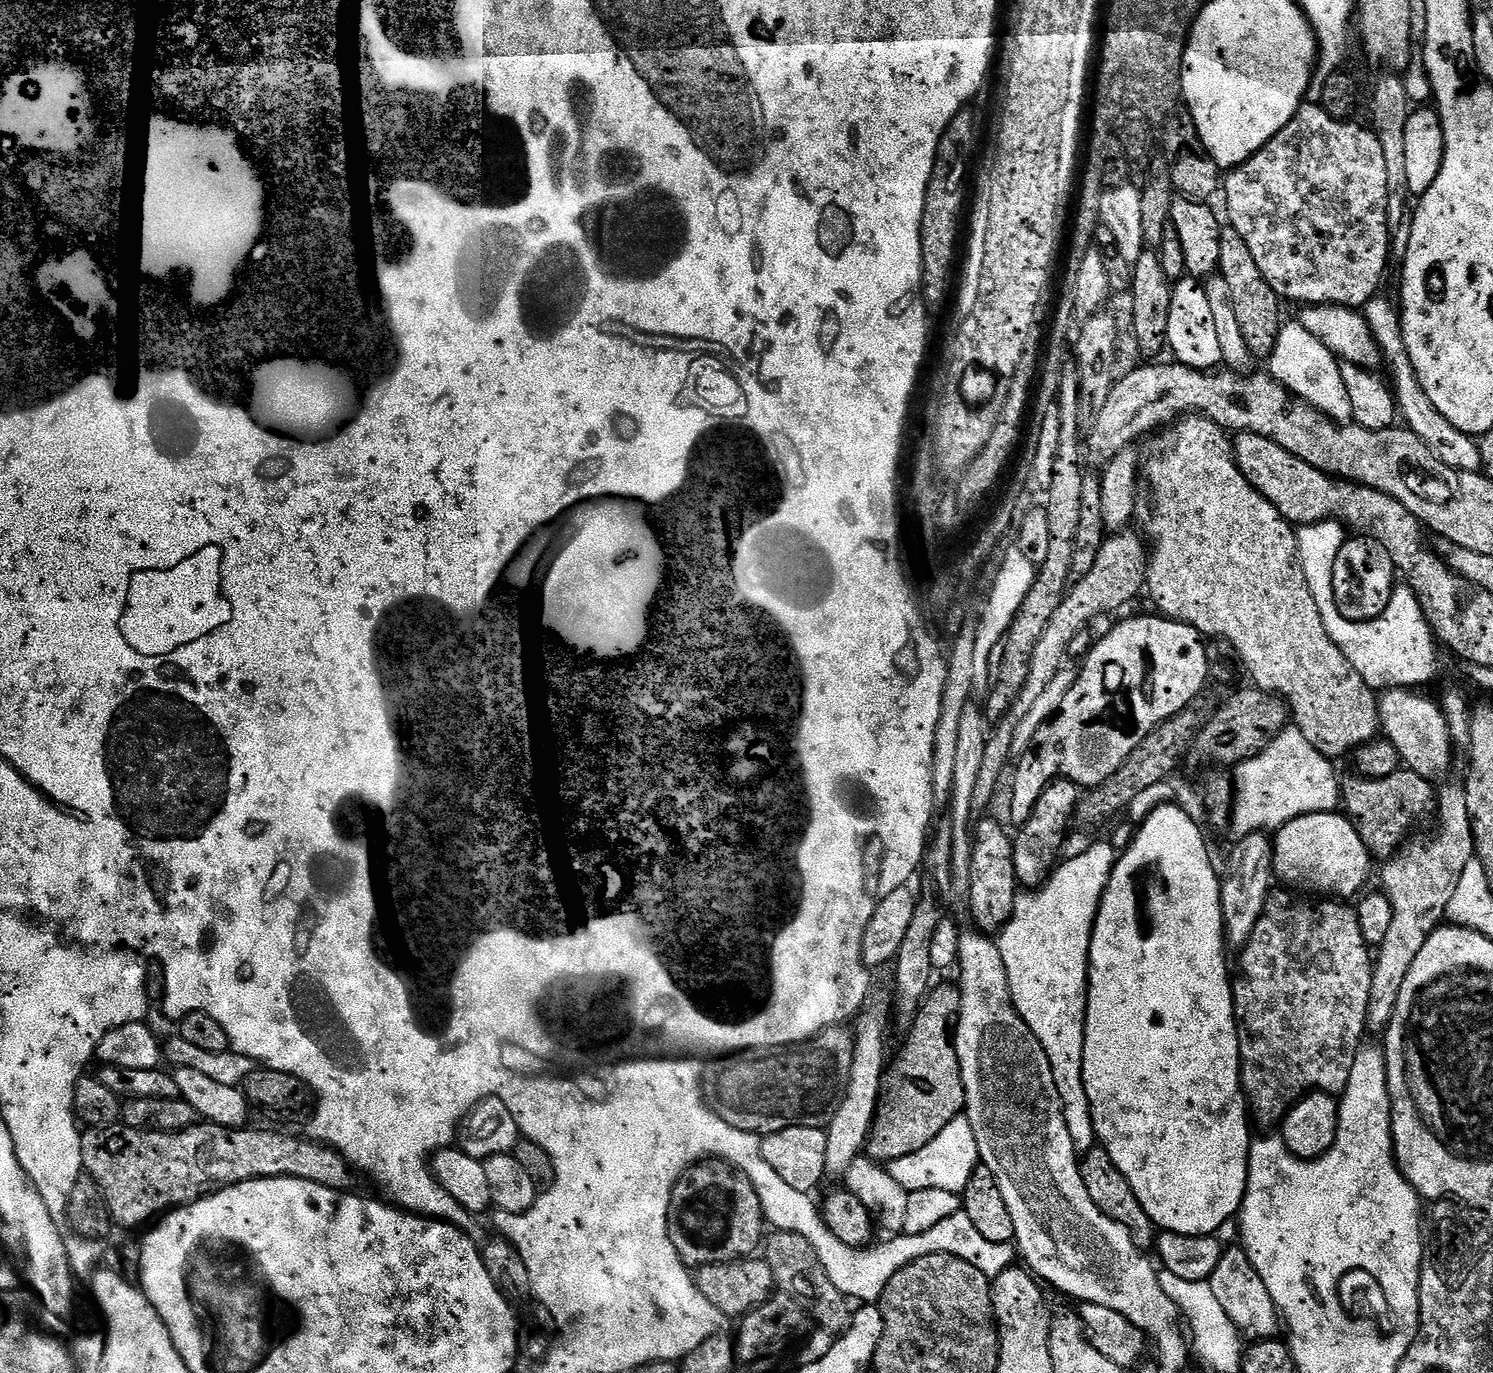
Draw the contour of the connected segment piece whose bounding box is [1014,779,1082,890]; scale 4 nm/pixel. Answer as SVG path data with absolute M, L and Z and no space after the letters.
M1053 780L1046 786L1046 790L1042 790L1028 821L1019 825L1017 832L1020 833L1015 833L1014 836L1014 870L1017 881L1025 889L1035 890L1041 887L1057 867L1064 835L1067 834L1068 827L1073 827L1081 795L1081 789L1072 780Z

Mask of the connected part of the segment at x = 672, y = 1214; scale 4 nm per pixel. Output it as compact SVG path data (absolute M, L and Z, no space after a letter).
M705 1158L698 1164L693 1164L674 1186L672 1201L668 1207L668 1237L678 1250L680 1260L690 1270L705 1268L711 1264L733 1264L736 1260L747 1260L752 1252L761 1247L765 1239L766 1221L762 1202L743 1172L727 1164L725 1160Z

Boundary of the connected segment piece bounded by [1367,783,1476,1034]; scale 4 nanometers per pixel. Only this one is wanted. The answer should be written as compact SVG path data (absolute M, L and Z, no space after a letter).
M1459 783L1448 784L1441 792L1439 789L1438 812L1439 808L1440 825L1436 833L1429 840L1409 839L1383 865L1382 891L1390 902L1392 917L1390 930L1374 956L1368 1007L1369 1033L1383 1034L1388 1031L1390 1018L1394 1018L1394 1006L1398 1006L1398 990L1402 990L1402 982L1406 982L1406 974L1410 974L1414 958L1418 958L1418 950L1422 950L1430 934L1445 923L1450 898L1454 898L1454 890L1458 890L1462 870L1466 870L1466 862L1473 860L1476 854L1466 794Z

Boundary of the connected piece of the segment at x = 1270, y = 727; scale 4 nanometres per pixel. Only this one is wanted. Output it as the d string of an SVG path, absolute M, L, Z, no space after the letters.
M1248 686L1245 692L1229 698L1225 704L1217 707L1216 713L1209 718L1206 726L1196 735L1194 756L1208 766L1235 766L1262 754L1266 746L1278 738L1289 727L1290 713L1288 705L1279 696L1262 692L1255 686Z

